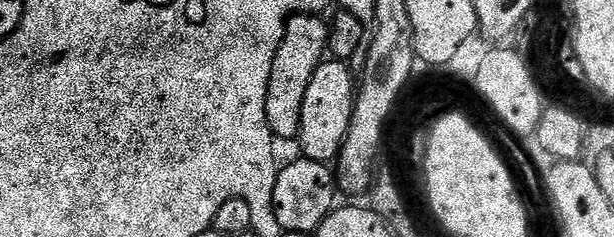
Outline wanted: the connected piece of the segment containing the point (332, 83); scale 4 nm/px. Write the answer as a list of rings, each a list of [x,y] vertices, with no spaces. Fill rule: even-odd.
[[[320,64],[317,72],[313,72],[313,80],[309,80],[309,88],[305,92],[305,104],[301,108],[301,128],[299,129],[299,137],[297,145],[300,146],[302,157],[309,160],[317,160],[318,162],[334,163],[339,157],[339,149],[343,147],[345,136],[349,132],[349,124],[351,117],[355,111],[355,95],[357,93],[356,75],[351,75],[350,65],[347,64],[331,64],[335,66],[327,66],[328,64]]]

